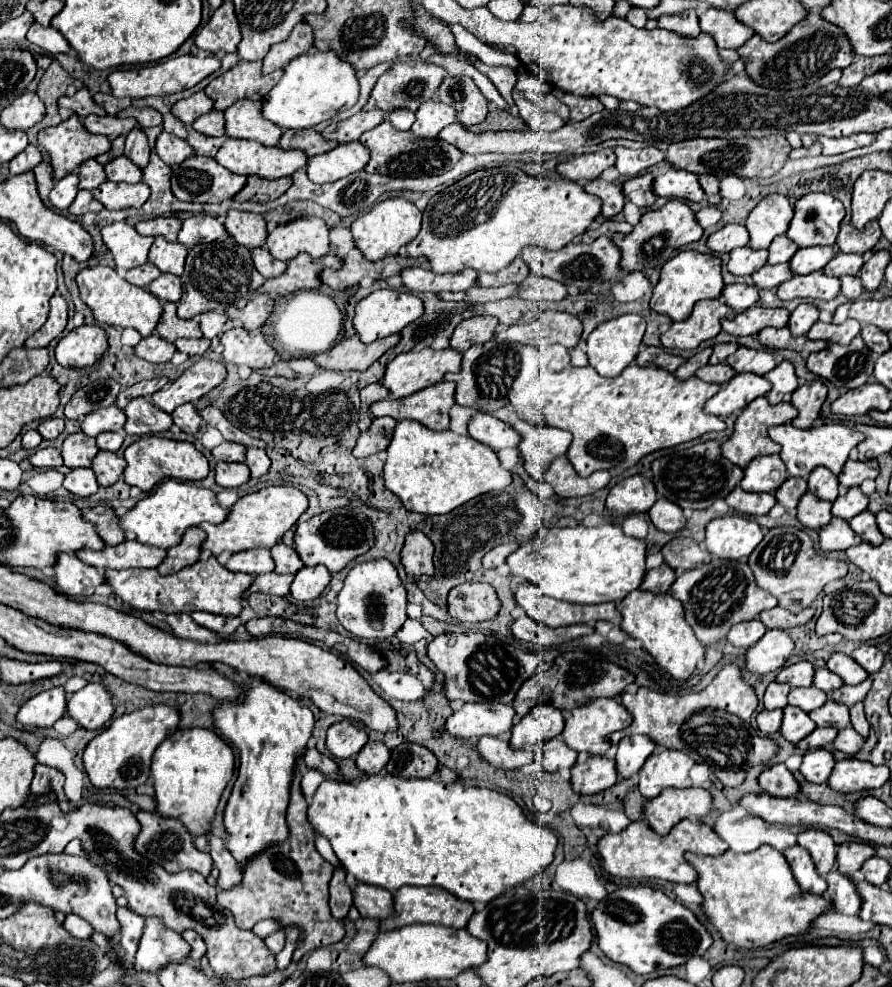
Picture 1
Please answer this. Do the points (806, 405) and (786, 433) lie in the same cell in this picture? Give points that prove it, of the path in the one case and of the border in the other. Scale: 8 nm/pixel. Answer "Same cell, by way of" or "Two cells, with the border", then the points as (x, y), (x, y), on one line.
Two cells, with the border (791, 422), (794, 426), (797, 426), (799, 429), (808, 429), (814, 425)

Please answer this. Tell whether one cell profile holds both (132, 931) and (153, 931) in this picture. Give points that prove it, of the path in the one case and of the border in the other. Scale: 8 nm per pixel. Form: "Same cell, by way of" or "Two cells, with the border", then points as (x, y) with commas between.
Two cells, with the border (133, 962), (135, 960), (136, 952), (138, 951), (140, 938), (142, 938), (143, 929), (145, 926), (145, 919)

